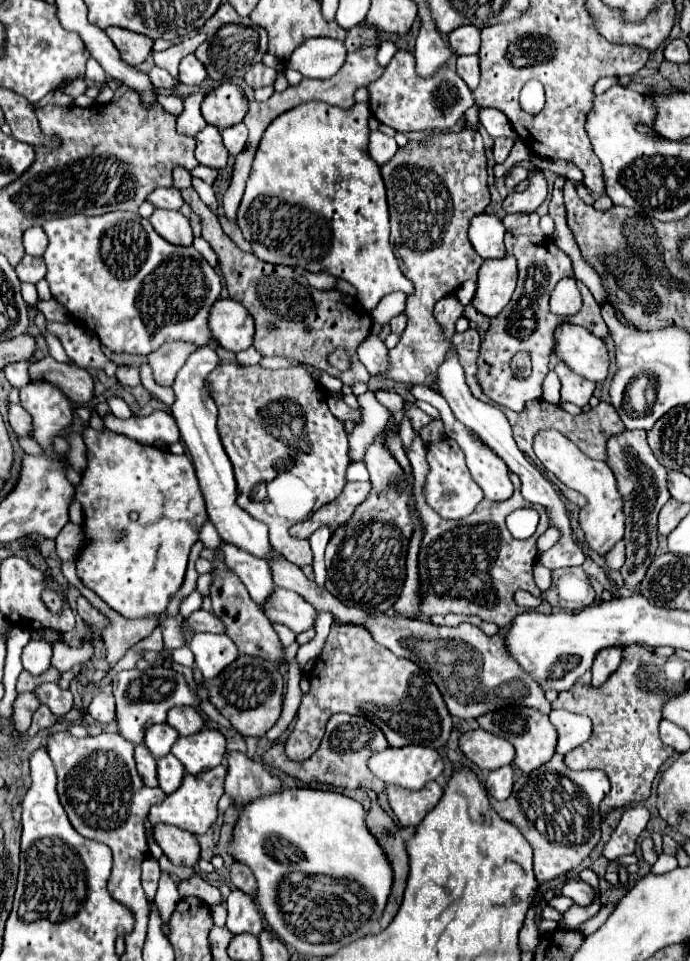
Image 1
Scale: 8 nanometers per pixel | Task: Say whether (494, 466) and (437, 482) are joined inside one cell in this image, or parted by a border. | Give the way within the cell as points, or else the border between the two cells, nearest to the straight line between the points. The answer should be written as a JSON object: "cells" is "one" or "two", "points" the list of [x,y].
{"cells":"two","points":[[446,437],[456,441],[464,452],[465,462],[470,470],[470,475],[483,491],[485,498]]}

